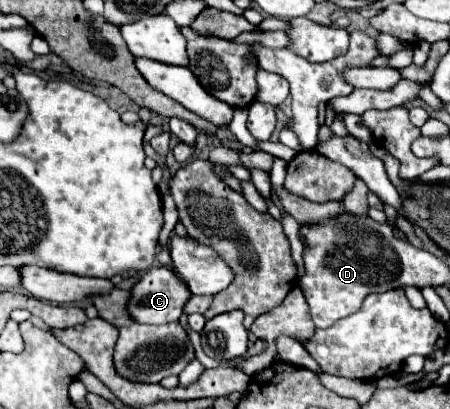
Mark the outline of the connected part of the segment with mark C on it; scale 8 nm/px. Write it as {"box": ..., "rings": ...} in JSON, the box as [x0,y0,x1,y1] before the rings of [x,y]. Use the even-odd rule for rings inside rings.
{"box":[129,267,189,325],"rings":[[[153,267],[145,271],[139,281],[131,289],[131,301],[129,301],[129,313],[137,323],[147,323],[147,325],[163,325],[177,321],[187,299],[189,299],[187,287],[173,275],[171,269],[167,267]]]}

